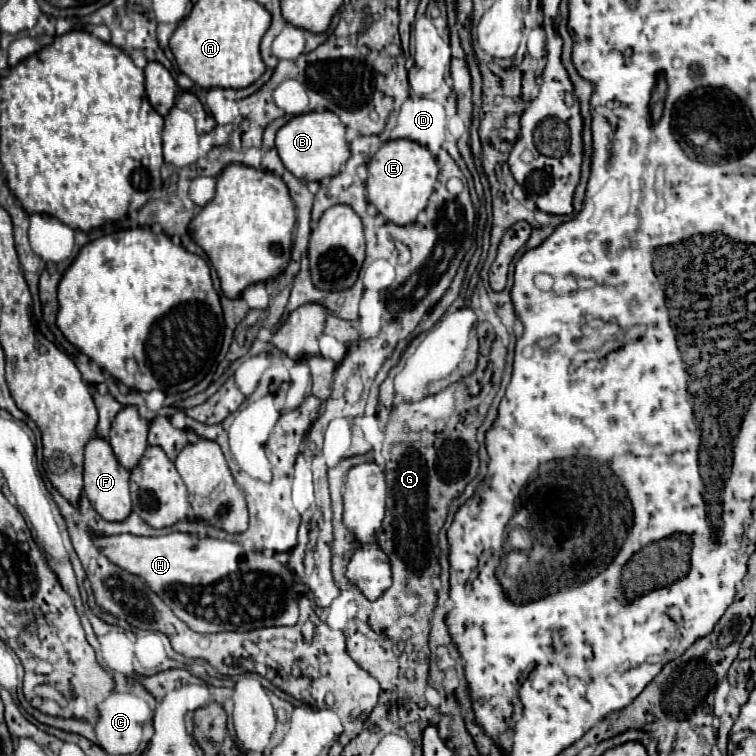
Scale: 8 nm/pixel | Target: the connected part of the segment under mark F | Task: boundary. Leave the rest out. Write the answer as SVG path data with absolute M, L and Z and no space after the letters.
M93 438L85 448L85 496L89 498L95 512L109 522L123 522L131 514L131 496L129 496L129 472L121 468L107 440Z

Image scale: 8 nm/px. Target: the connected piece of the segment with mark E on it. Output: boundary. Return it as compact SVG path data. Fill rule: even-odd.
M398 108L389 116L389 142L385 142L377 154L369 160L367 170L367 200L377 208L379 214L397 226L413 224L417 214L427 206L427 200L433 192L439 168L429 150L417 142L403 138L390 140L390 133L397 126Z

